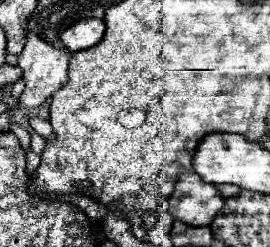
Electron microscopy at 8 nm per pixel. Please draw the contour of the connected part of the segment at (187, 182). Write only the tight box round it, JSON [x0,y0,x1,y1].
[169,171,225,225]

